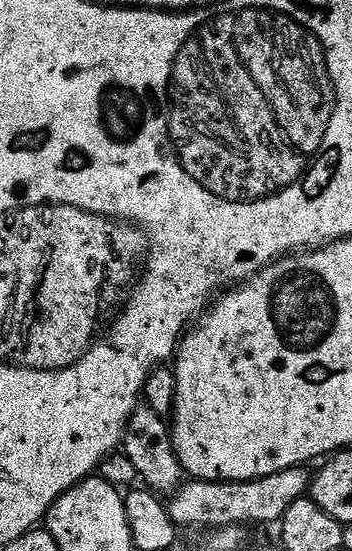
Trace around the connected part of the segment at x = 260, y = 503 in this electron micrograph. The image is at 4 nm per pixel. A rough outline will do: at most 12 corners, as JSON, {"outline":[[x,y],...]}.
{"outline":[[293,466],[247,482],[187,481],[175,526],[262,526],[307,497]]}

